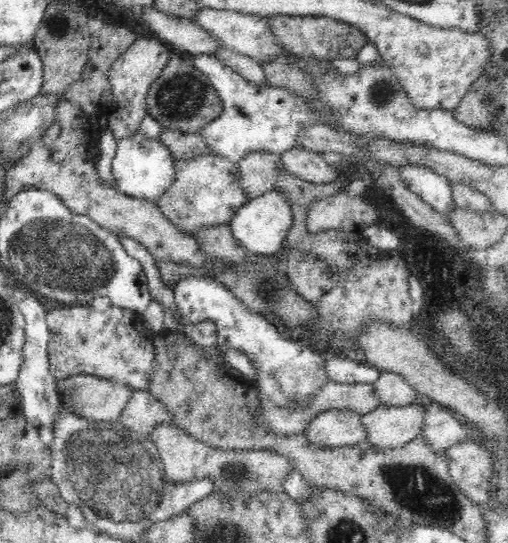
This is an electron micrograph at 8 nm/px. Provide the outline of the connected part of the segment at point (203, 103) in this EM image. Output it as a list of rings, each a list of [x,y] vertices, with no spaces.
[[[174,51],[161,75],[151,84],[146,97],[147,114],[155,118],[162,129],[182,133],[201,134],[204,126],[218,118],[223,102],[210,79],[190,61],[184,61],[181,53]]]

